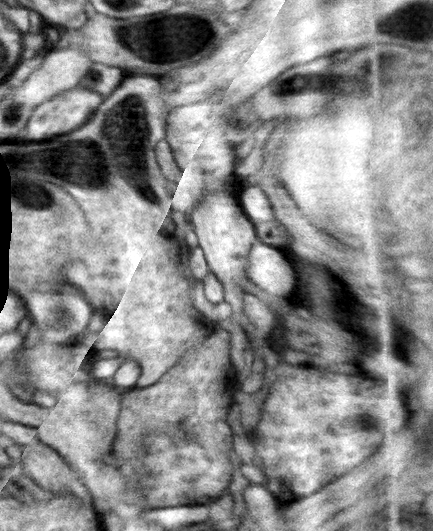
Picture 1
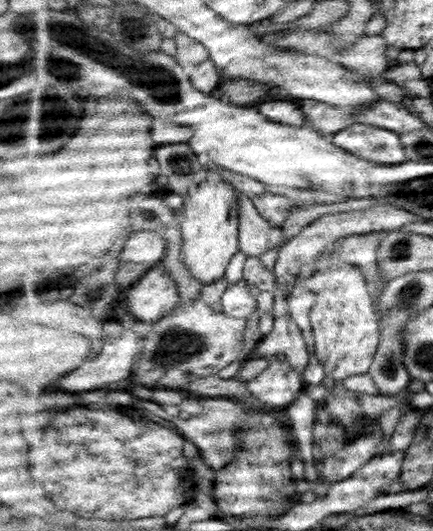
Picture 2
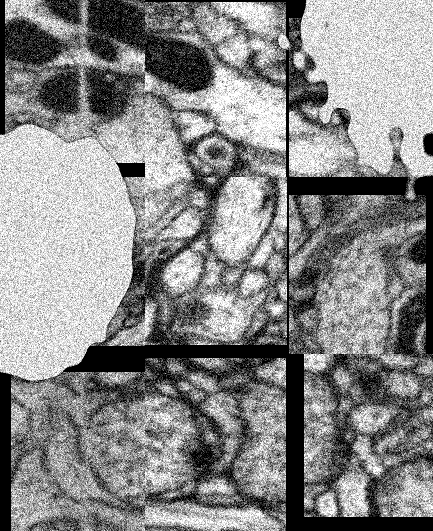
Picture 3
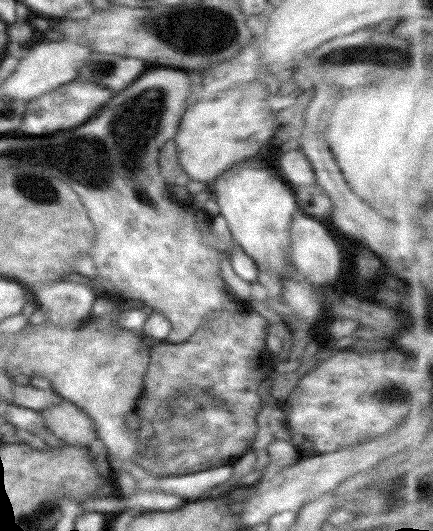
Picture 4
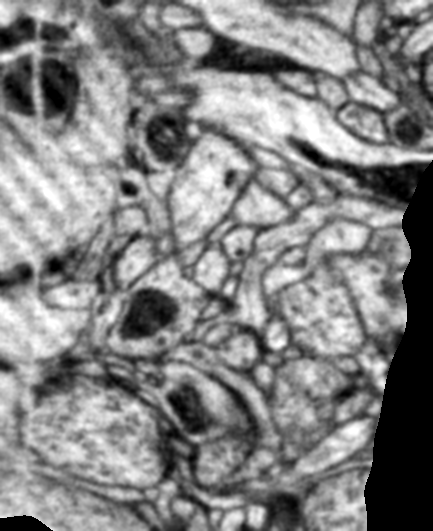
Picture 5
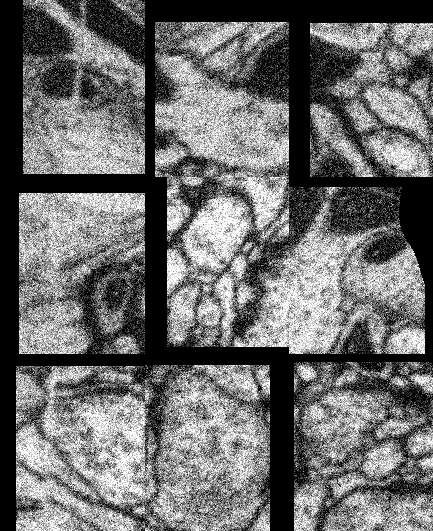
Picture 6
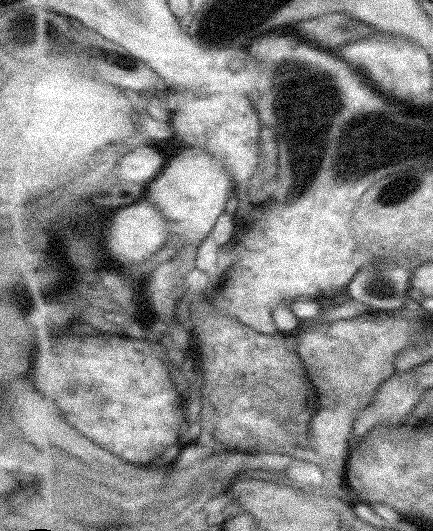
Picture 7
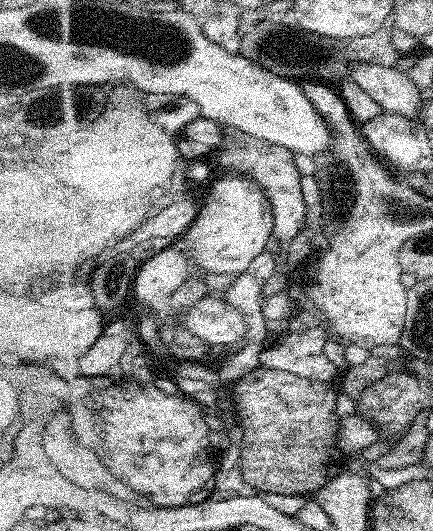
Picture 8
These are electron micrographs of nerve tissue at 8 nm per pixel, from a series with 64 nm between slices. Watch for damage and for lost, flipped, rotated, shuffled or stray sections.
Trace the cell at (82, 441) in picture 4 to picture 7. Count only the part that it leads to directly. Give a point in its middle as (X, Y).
(401, 395)

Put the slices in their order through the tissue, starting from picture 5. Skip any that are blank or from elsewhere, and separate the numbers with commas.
5, 2, 3, 8, 6, 7, 1, 4

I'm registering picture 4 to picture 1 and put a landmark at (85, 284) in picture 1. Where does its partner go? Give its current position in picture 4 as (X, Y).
(89, 273)

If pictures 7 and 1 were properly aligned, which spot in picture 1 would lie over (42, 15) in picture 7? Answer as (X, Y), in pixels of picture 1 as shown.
(372, 52)

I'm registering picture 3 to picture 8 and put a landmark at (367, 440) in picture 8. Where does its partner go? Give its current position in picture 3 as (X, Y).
(371, 428)

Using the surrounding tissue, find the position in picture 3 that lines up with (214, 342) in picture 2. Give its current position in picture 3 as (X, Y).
(231, 315)

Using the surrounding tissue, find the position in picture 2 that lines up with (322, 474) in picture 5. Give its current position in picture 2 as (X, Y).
(356, 511)

